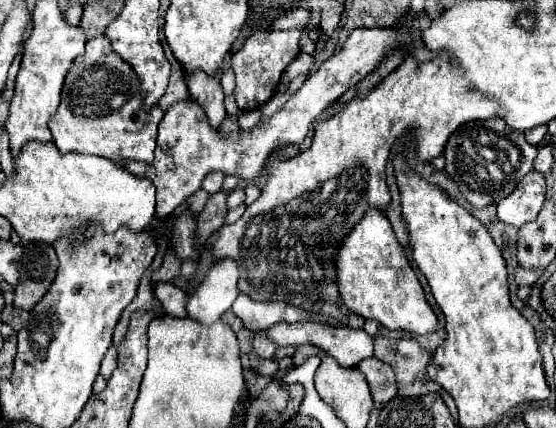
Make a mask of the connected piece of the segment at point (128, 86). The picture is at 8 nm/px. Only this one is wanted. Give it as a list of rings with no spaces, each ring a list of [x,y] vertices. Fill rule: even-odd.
[[[100,35],[86,43],[86,53],[80,55],[68,71],[58,113],[50,119],[50,131],[60,153],[90,153],[116,163],[130,159],[152,163],[156,129],[162,117],[158,105],[150,113],[142,109],[136,73],[112,51],[110,39]]]

